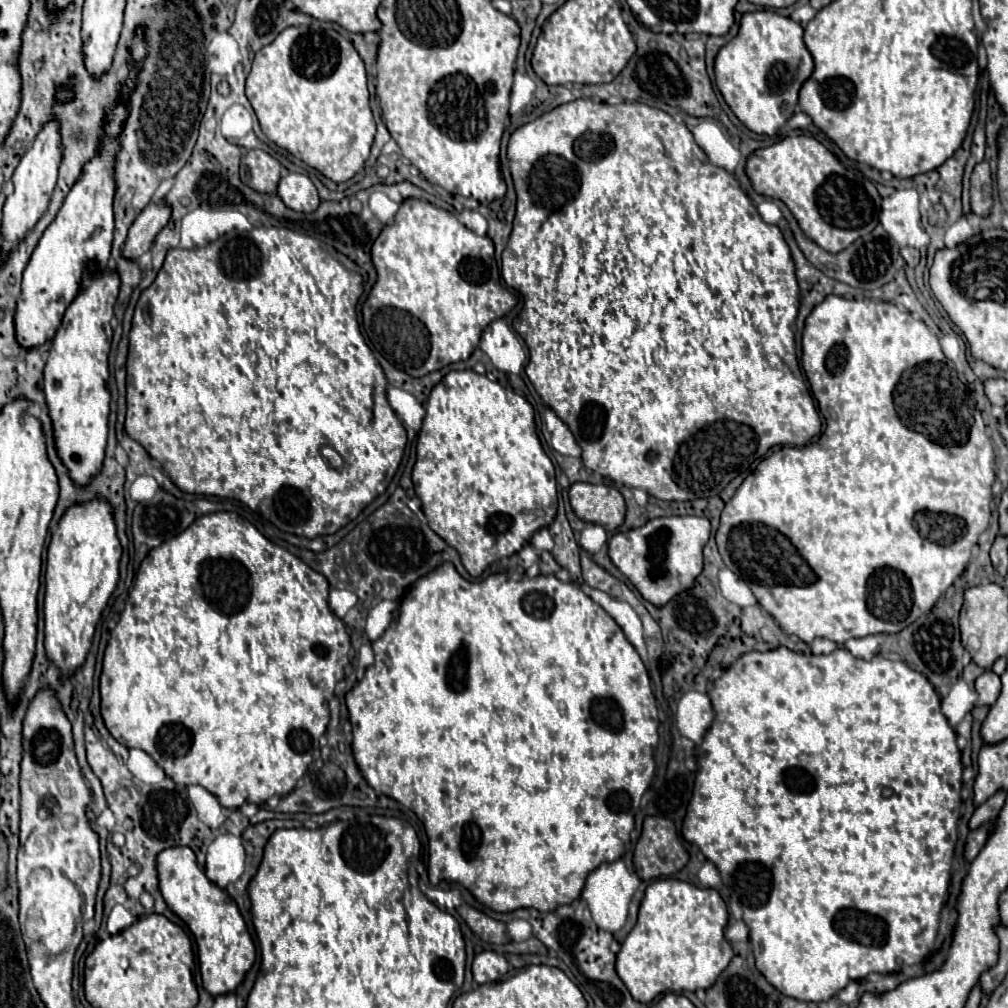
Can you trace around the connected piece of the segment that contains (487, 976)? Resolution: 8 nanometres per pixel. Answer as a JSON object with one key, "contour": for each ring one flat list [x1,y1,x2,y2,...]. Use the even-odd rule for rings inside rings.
{"contour":[[481,952,473,960,473,978,477,984,487,984,495,982,501,976,505,976,509,970,509,962,505,956,497,952]]}

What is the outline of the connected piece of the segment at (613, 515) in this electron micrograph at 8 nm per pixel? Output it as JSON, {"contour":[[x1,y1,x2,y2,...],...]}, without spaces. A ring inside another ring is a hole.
{"contour":[[577,482,569,488,569,500,581,520,601,524,609,534,625,522,625,500,621,492,611,486]]}

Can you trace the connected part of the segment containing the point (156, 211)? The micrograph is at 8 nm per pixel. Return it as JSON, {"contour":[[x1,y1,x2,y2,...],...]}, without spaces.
{"contour":[[149,202,129,230,123,256,139,258,143,252,147,252,155,236,167,226,169,218,171,206,167,206,167,202]]}

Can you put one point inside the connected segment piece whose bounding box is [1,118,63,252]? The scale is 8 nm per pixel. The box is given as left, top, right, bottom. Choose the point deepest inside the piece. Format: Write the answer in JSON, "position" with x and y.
{"position":[35,177]}

